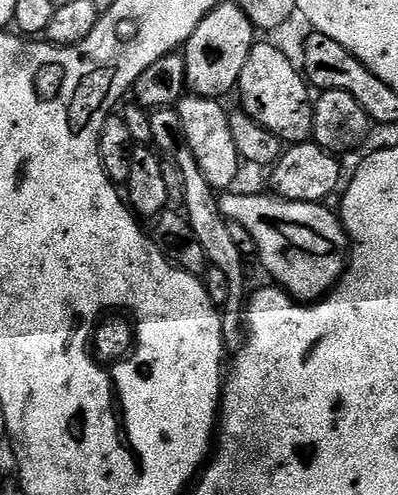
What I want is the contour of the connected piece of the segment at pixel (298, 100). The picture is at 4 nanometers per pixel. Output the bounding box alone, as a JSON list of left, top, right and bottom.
[237,45,313,143]

